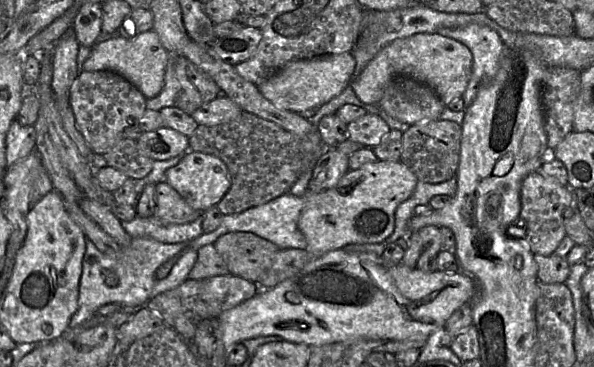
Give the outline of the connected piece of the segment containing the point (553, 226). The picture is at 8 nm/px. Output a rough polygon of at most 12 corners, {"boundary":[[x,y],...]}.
{"boundary":[[541,170],[521,184],[507,235],[550,256],[566,236],[571,188]]}

